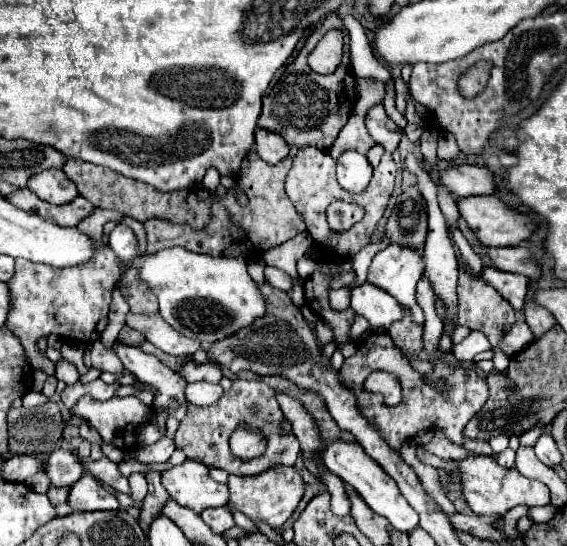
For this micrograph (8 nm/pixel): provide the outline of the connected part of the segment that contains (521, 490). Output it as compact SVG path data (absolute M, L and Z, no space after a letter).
M425 452L425 455L418 454L418 457L422 457L419 460L423 464L443 470L449 478L457 476L461 490L463 490L463 500L469 506L469 510L473 510L475 514L505 514L517 504L529 504L529 506L547 506L549 504L549 488L543 482L529 480L515 468L511 468L511 470L501 468L493 456L469 454L463 460L441 460L441 458Z

